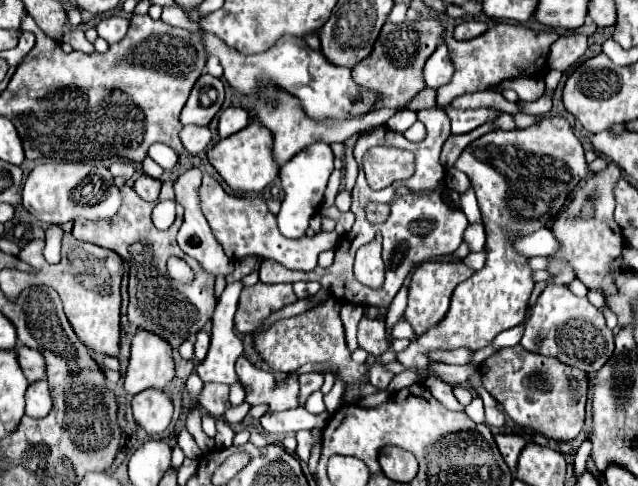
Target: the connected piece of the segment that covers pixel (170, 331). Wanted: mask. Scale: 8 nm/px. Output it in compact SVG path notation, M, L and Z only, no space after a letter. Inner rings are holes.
M128 185L120 187L122 191L122 207L112 219L82 219L78 217L74 221L72 235L78 241L86 241L98 247L106 247L114 253L118 253L128 265L130 265L130 285L128 285L128 321L134 323L140 329L146 329L164 341L170 343L170 347L180 347L186 339L196 335L214 313L216 297L214 297L214 277L202 269L202 265L188 257L176 243L176 233L184 221L184 207L176 203L176 221L170 229L158 231L150 219L152 209L156 203L142 201ZM170 255L186 257L190 267L196 273L196 279L192 285L182 285L168 277L166 273L166 259Z

